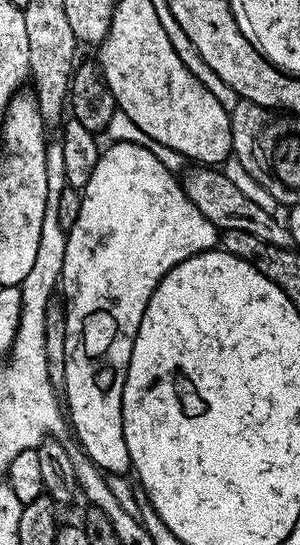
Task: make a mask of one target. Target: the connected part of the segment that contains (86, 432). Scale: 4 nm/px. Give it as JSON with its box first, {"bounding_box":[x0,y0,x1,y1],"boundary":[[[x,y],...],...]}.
{"bounding_box":[62,140,218,474],"boundary":[[[117,140],[109,143],[109,148],[105,147],[100,153],[98,162],[94,166],[94,170],[90,174],[88,181],[84,183],[82,195],[80,197],[80,213],[72,227],[67,229],[68,241],[66,242],[66,258],[62,266],[62,289],[64,288],[64,296],[68,299],[64,309],[65,316],[65,374],[62,383],[62,392],[68,395],[66,398],[66,415],[70,421],[71,431],[74,433],[75,439],[81,448],[84,449],[93,463],[100,468],[104,474],[124,474],[129,471],[130,461],[128,459],[128,451],[126,450],[126,442],[124,441],[124,431],[122,430],[122,390],[124,383],[128,377],[128,363],[132,357],[132,347],[136,341],[138,334],[138,326],[140,325],[140,316],[92,316],[92,308],[96,312],[104,312],[107,308],[115,306],[119,300],[129,300],[130,303],[143,306],[147,304],[148,299],[156,293],[156,287],[160,285],[164,275],[174,266],[178,266],[186,258],[196,256],[200,252],[211,252],[217,247],[216,236],[218,229],[209,222],[202,214],[202,210],[198,210],[198,206],[194,206],[194,202],[190,202],[190,198],[184,193],[181,181],[172,177],[172,172],[151,152],[151,147],[143,144],[131,144],[125,140]]]}

